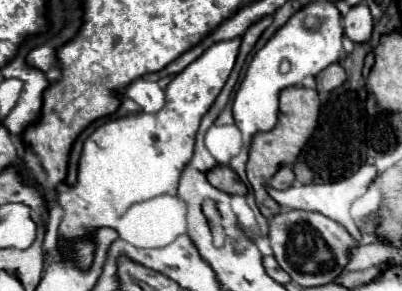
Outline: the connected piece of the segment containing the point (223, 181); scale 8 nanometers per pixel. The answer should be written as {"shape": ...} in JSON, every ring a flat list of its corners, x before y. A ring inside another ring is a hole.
{"shape":[[217,165,215,169,211,169,211,173,207,173,207,179,211,181,213,187,217,187,229,195,243,195,243,197,247,195,245,183,239,179,239,175,231,167]]}

